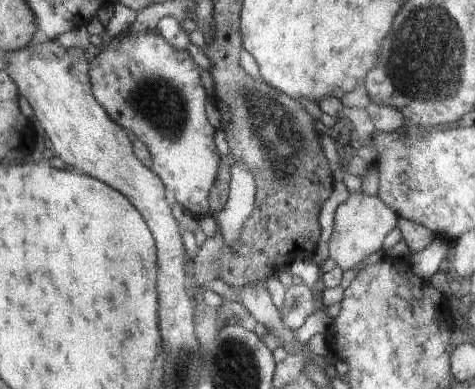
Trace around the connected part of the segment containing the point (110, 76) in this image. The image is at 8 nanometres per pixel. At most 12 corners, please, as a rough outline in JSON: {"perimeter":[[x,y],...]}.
{"perimeter":[[155,28],[91,62],[96,100],[170,197],[234,247],[255,205],[211,212],[222,156],[199,66]]}

